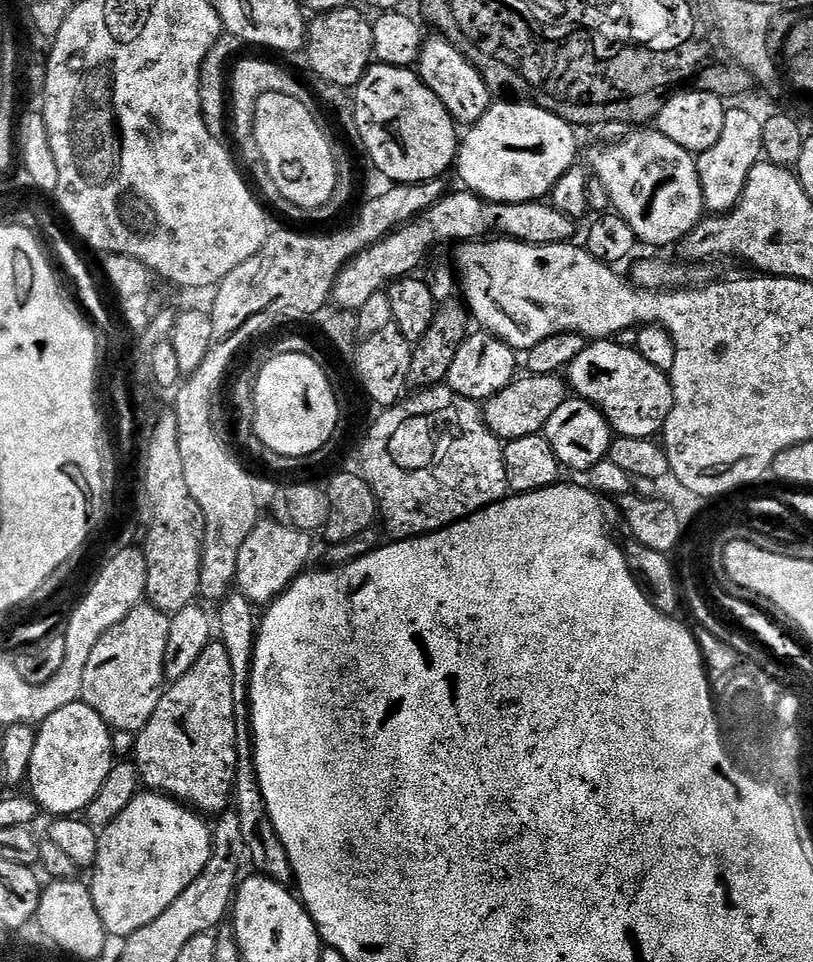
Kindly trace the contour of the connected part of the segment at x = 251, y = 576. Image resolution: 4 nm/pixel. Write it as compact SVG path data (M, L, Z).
M260 518L238 551L235 583L239 591L256 606L264 606L275 600L301 572L305 571L307 564L304 563L312 556L313 537L277 520Z

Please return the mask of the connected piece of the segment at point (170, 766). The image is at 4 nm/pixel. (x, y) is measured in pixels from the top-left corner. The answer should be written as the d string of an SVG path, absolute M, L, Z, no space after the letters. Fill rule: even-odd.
M221 642L208 644L198 662L167 685L154 714L135 737L134 763L145 789L171 796L201 814L229 811L236 783L236 689L230 654Z

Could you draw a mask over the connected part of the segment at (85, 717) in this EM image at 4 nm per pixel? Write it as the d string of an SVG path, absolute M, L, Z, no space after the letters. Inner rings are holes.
M83 702L54 710L54 714L39 725L26 784L32 787L30 795L43 811L45 808L59 818L76 816L87 809L94 794L102 790L102 782L106 782L106 774L110 774L114 763L111 735L105 720Z

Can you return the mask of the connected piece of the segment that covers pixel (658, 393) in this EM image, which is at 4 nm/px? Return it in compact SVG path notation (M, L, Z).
M615 339L589 343L566 369L571 391L581 400L589 400L608 420L617 437L643 440L655 437L663 429L674 406L677 393L665 373L650 364L637 349L616 344Z

